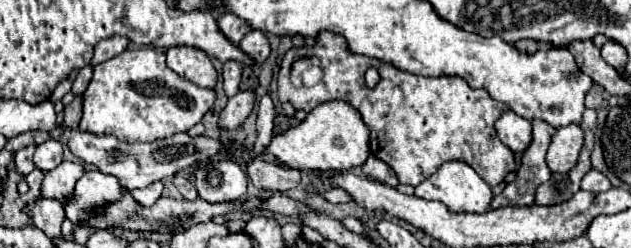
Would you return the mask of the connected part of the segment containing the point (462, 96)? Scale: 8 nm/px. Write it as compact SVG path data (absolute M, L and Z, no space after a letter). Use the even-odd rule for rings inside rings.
M321 31L317 37L315 37L315 45L313 47L307 47L307 45L303 45L303 47L291 47L285 55L283 55L283 59L281 59L281 67L279 67L279 75L277 75L277 85L279 85L279 101L281 103L285 103L285 101L289 101L295 109L303 109L305 113L309 113L311 109L315 109L317 105L321 105L321 103L325 103L325 101L333 101L333 99L341 99L341 101L347 101L347 103L351 103L359 113L361 113L361 117L363 117L363 121L365 121L365 125L369 127L369 131L371 131L371 153L375 155L375 157L379 157L379 159L383 159L395 173L397 173L397 177L399 177L399 181L401 183L407 183L407 185L419 185L421 181L425 181L427 177L431 177L443 163L447 163L447 161L465 161L467 165L471 165L477 173L479 173L479 177L485 181L485 183L489 183L491 187L495 187L495 185L499 185L503 179L505 179L505 175L509 173L509 171L513 171L515 169L515 155L513 155L513 151L507 147L507 145L503 145L501 141L499 141L499 137L497 137L497 133L495 133L495 121L501 117L501 113L505 111L505 105L503 103L499 103L499 101L495 101L495 99L491 99L489 97L489 93L485 91L485 89L471 89L461 77L453 77L453 75L441 75L441 77L423 77L423 75L411 75L411 73L405 73L405 71L401 71L401 69L395 69L393 65L389 65L389 63L383 63L383 61L379 61L379 59L371 59L371 57L365 57L365 55L355 55L355 53L351 53L349 51L349 47L347 47L347 43L345 43L345 37L343 35L337 35L337 33L331 33L331 31ZM301 55L313 55L313 57L319 57L319 61L317 61L317 65L320 67L320 59L321 59L321 67L323 67L323 71L325 71L325 77L323 77L323 81L321 83L315 84L315 87L302 87L305 85L303 83L303 75L301 75L301 79L297 79L297 77L291 77L291 83L301 89L295 89L291 83L289 83L289 69L291 69L291 63L297 59L297 57L301 57ZM369 67L377 67L377 71L379 71L379 83L377 83L377 87L375 89L369 89L367 85L365 85L365 71L369 69Z

